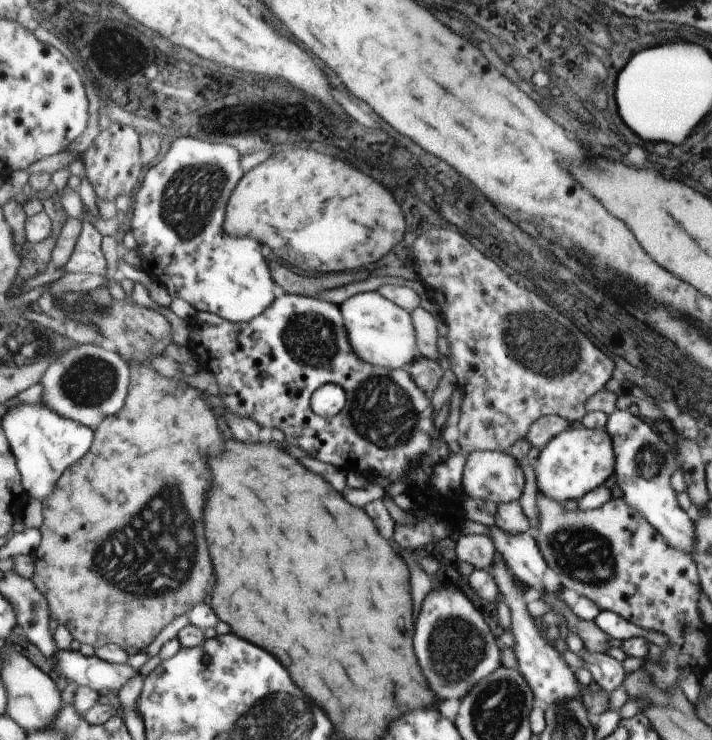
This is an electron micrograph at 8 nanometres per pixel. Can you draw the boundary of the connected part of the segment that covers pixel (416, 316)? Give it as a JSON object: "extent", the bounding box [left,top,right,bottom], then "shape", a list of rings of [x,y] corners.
{"extent":[411,307,441,361],"shape":[[[421,307],[416,308],[411,314],[413,315],[414,327],[417,330],[418,347],[422,357],[438,361],[441,354],[437,344],[441,341],[434,316]]]}

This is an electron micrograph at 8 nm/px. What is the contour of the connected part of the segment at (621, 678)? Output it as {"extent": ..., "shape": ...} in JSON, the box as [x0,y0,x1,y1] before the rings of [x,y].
{"extent":[581,650,627,694],"shape":[[[583,650],[581,655],[584,669],[592,673],[592,679],[609,694],[624,684],[627,673],[623,664],[606,653],[589,653]]]}

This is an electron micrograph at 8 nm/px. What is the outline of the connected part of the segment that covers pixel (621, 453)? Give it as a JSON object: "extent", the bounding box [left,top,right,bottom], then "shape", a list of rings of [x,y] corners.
{"extent":[606,409,696,556],"shape":[[[628,409],[615,410],[607,416],[606,432],[612,436],[616,452],[616,483],[622,491],[624,503],[644,516],[657,531],[664,536],[669,546],[678,548],[693,556],[696,549],[696,524],[692,513],[686,512],[676,502],[676,492],[670,486],[672,470],[676,468],[676,458],[672,460],[672,448],[662,436],[656,434],[640,416],[630,414]]]}

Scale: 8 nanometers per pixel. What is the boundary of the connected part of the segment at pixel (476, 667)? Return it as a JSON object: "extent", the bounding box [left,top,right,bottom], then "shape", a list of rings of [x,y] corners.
{"extent":[414,584,500,701],"shape":[[[446,584],[442,590],[438,590],[434,585],[433,590],[426,596],[418,614],[418,634],[414,634],[414,642],[418,642],[418,658],[422,658],[422,670],[426,670],[426,678],[430,678],[430,686],[434,686],[434,694],[438,694],[437,698],[441,701],[464,700],[479,681],[489,677],[500,667],[500,650],[482,614],[453,585]]]}

